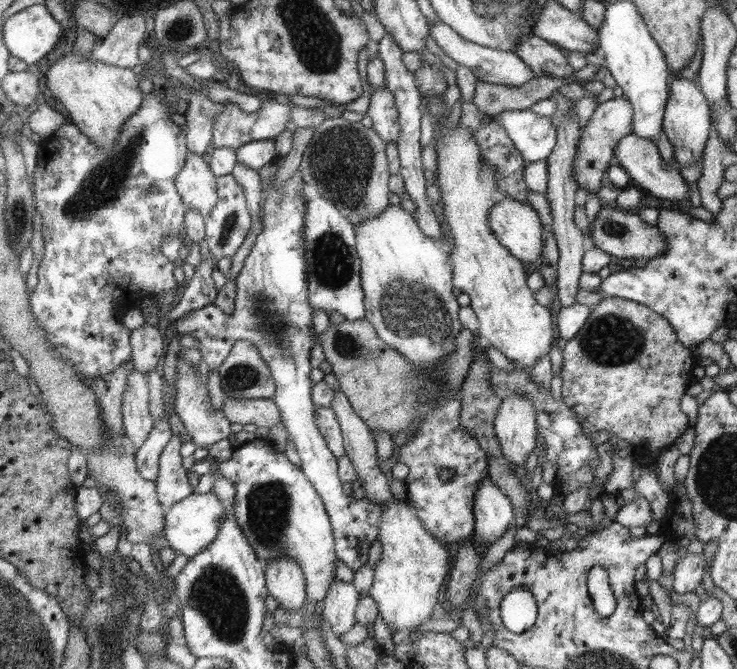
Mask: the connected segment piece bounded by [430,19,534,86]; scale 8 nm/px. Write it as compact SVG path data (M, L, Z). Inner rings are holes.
M435 20L430 27L430 36L440 46L446 56L450 56L458 64L469 68L474 76L480 81L492 84L522 86L534 78L533 70L514 52L496 50L488 46L480 46L478 43L470 42L462 38L448 23Z

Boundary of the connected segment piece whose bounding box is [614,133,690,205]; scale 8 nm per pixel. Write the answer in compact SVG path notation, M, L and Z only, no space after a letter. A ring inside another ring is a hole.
M634 133L627 134L614 147L614 154L617 155L615 158L617 164L628 173L632 185L642 186L651 195L670 201L673 205L689 203L689 189L686 181L680 174L680 169L672 168L670 163L661 157L657 144L654 141L639 137Z

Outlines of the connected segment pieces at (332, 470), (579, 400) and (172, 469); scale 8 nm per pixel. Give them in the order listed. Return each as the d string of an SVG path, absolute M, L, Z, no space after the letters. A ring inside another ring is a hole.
M297 170L293 173L280 189L275 188L275 180L271 182L271 188L266 191L266 201L262 207L262 231L255 233L256 240L246 260L244 267L236 280L235 309L232 313L224 312L214 304L200 307L177 320L176 334L190 335L199 343L202 358L193 368L197 372L199 382L208 384L211 370L218 368L229 356L230 351L238 342L246 340L256 347L269 366L270 374L276 382L276 392L273 401L277 403L283 416L289 437L294 441L296 450L301 460L301 469L306 477L318 489L318 494L326 503L326 510L333 525L335 546L338 557L354 572L368 562L368 550L379 537L379 525L383 520L383 507L367 501L361 497L353 497L342 491L342 480L338 476L337 459L333 451L326 446L325 435L318 430L315 410L318 406L312 404L312 380L310 380L310 348L314 346L316 332L312 332L312 306L309 303L309 272L306 271L306 201L304 200L304 184L302 173Z
M605 295L591 308L583 324L578 334L564 346L561 396L578 414L586 434L594 438L599 430L607 430L613 440L627 440L631 451L636 446L646 446L655 454L658 448L668 448L691 427L688 416L680 410L680 398L692 382L692 352L677 339L669 319L630 299Z
M174 433L169 444L161 452L160 474L155 481L157 497L166 510L194 493L188 481L187 470L182 465L183 457L180 455L182 443L179 436L180 434Z

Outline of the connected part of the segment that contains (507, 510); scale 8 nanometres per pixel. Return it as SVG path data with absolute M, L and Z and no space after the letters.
M486 478L474 493L473 510L476 513L474 534L478 548L487 549L515 522L515 510L509 496Z

